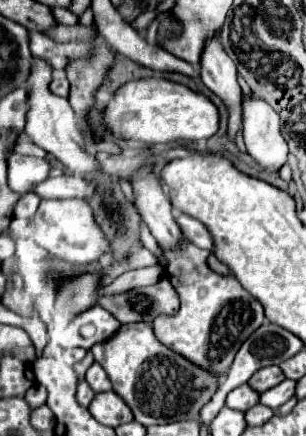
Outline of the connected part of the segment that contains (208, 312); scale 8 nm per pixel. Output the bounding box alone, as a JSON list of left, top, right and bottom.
[154,240,264,380]

